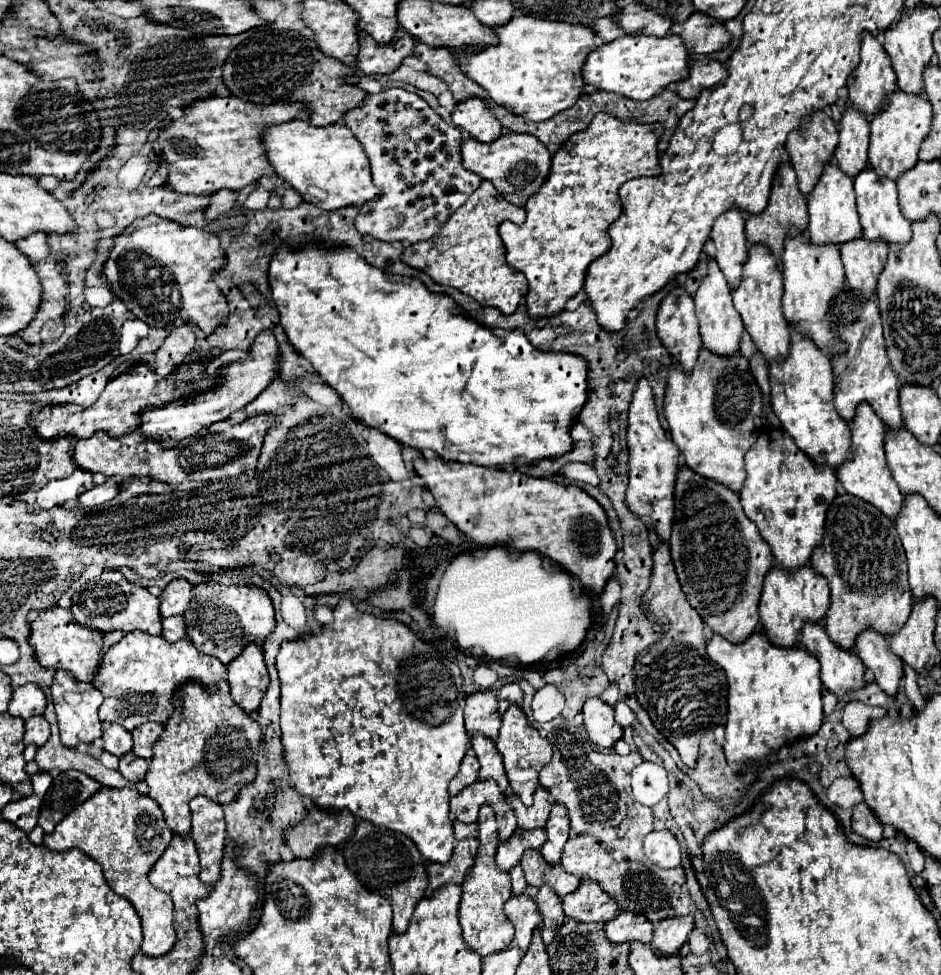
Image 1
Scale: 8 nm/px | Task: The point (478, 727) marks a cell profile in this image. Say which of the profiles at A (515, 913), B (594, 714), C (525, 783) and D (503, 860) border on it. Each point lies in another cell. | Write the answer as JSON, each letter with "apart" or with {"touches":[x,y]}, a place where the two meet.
{"A":"apart","B":"apart","C":{"touches":[499,729]},"D":"apart"}

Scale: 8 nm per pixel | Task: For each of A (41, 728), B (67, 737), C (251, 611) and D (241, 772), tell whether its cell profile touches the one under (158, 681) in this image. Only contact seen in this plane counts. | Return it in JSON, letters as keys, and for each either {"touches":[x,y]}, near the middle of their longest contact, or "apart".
{"A":"apart","B":{"touches":[100,704]},"C":{"touches":[205,653]},"D":{"touches":[184,684]}}

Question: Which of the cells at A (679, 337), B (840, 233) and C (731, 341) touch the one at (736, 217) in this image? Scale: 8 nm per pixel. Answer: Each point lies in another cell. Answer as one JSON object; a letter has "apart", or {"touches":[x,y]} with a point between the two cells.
{"A":"apart","B":"apart","C":{"touches":[723,273]}}

